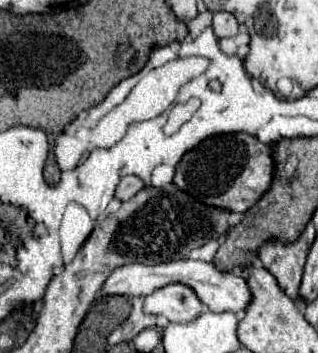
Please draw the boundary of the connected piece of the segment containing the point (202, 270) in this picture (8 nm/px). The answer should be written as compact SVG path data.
M173 260L163 262L155 266L147 264L127 264L113 270L113 274L105 280L101 286L101 296L147 296L153 290L167 286L169 282L185 282L187 286L193 286L201 302L213 310L213 312L245 312L251 302L251 290L247 286L247 280L243 276L231 274L231 272L219 272L213 264L201 262L201 260Z

